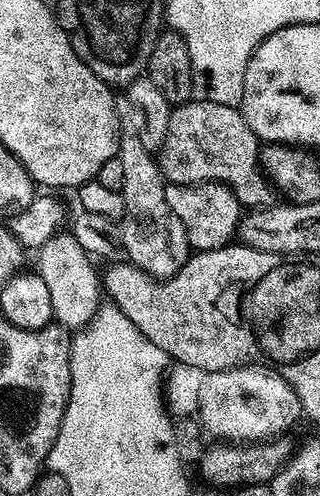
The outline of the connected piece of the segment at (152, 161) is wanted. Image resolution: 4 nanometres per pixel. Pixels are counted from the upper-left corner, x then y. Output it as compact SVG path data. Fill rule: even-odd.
M133 142L118 156L126 169L124 183L124 217L118 221L118 240L124 243L124 252L129 261L147 274L163 282L183 266L190 255L186 230L182 222L170 210L166 202L164 176L160 172L157 157L151 151L142 150ZM120 236L120 238L119 238Z

